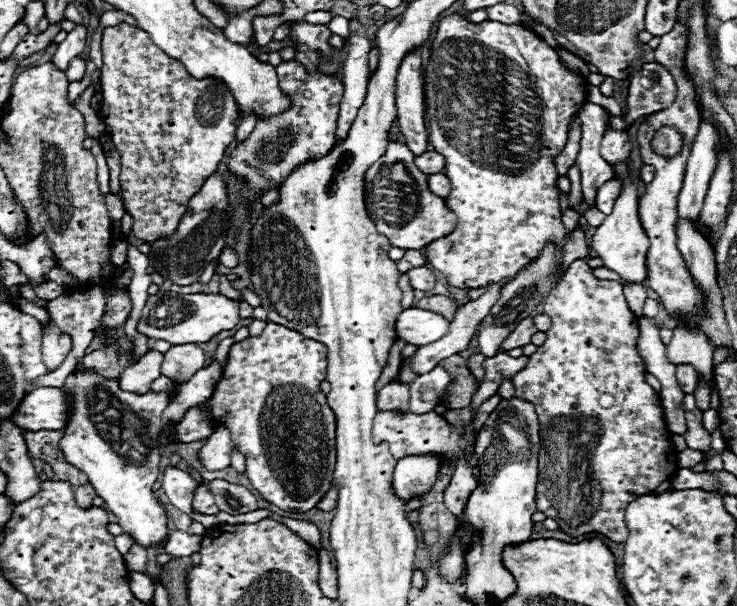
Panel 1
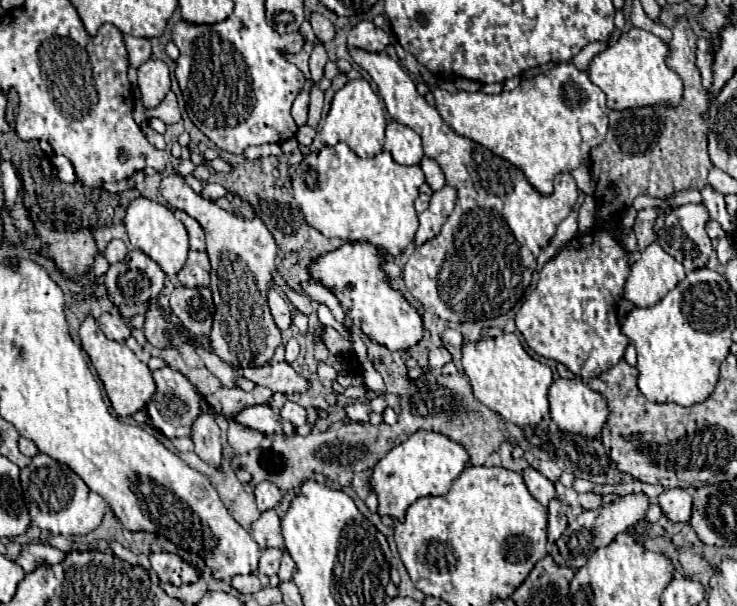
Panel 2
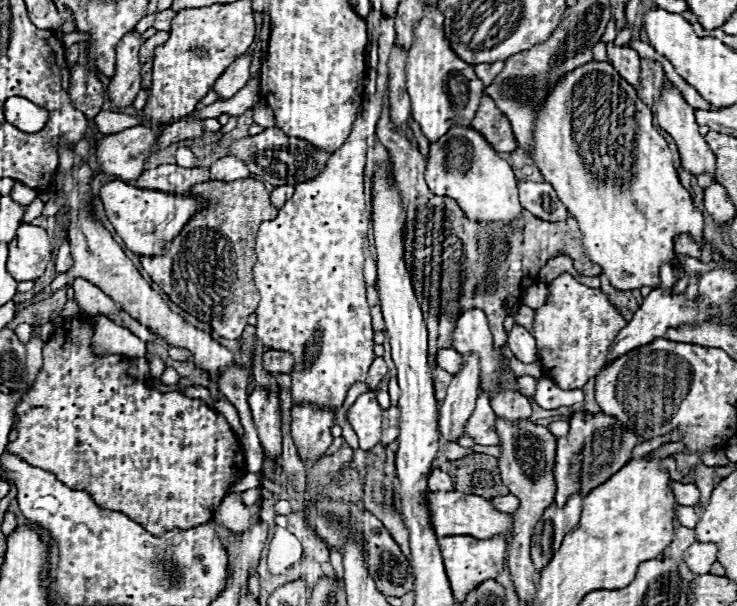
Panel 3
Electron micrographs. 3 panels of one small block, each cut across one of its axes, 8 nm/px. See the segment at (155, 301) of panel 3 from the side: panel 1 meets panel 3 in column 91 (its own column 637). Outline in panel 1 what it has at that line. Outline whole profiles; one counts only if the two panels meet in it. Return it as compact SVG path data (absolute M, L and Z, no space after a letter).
M616 164L614 166L614 178L618 178L622 182L622 190L614 202L612 212L606 216L606 220L596 228L596 234L592 236L590 246L596 250L598 258L602 258L606 262L606 268L618 272L618 276L624 282L644 282L648 276L648 268L646 268L646 256L648 256L648 248L650 248L650 240L642 228L640 216L638 216L638 178L640 178L640 170L632 168L628 176L622 176L622 172L626 172L628 168L624 164Z

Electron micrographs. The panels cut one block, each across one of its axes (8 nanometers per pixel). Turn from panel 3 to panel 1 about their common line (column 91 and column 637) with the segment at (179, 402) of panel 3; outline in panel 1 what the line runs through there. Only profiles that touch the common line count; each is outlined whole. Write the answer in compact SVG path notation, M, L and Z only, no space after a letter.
M574 260L566 274L562 276L562 282L548 294L546 304L542 308L542 314L550 316L552 326L550 330L546 330L546 342L542 346L538 346L538 350L528 358L528 368L524 368L524 372L518 372L512 382L514 382L514 390L516 390L516 398L534 404L538 420L540 420L540 454L538 454L538 486L536 486L536 508L540 512L544 512L548 518L554 518L560 526L562 532L570 534L570 536L580 536L580 534L588 534L588 532L600 532L606 538L614 540L614 542L626 542L628 538L628 528L624 522L624 512L626 506L638 496L638 494L648 494L654 492L658 488L660 482L672 478L676 474L676 458L678 452L672 446L672 434L666 428L664 422L664 410L662 410L662 402L658 392L648 386L646 382L646 366L644 360L640 358L638 352L638 320L636 314L628 308L624 292L622 292L622 284L614 282L614 280L602 280L596 278L592 268L584 262L584 260Z

